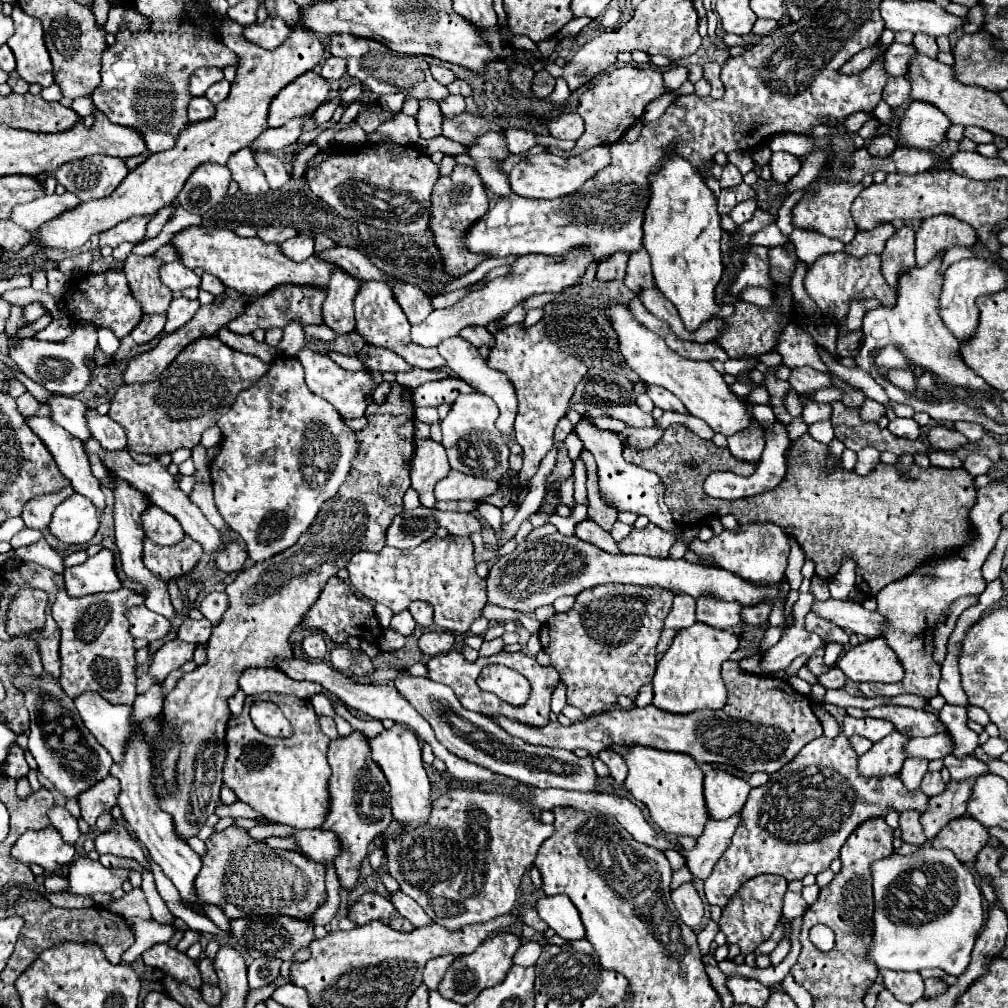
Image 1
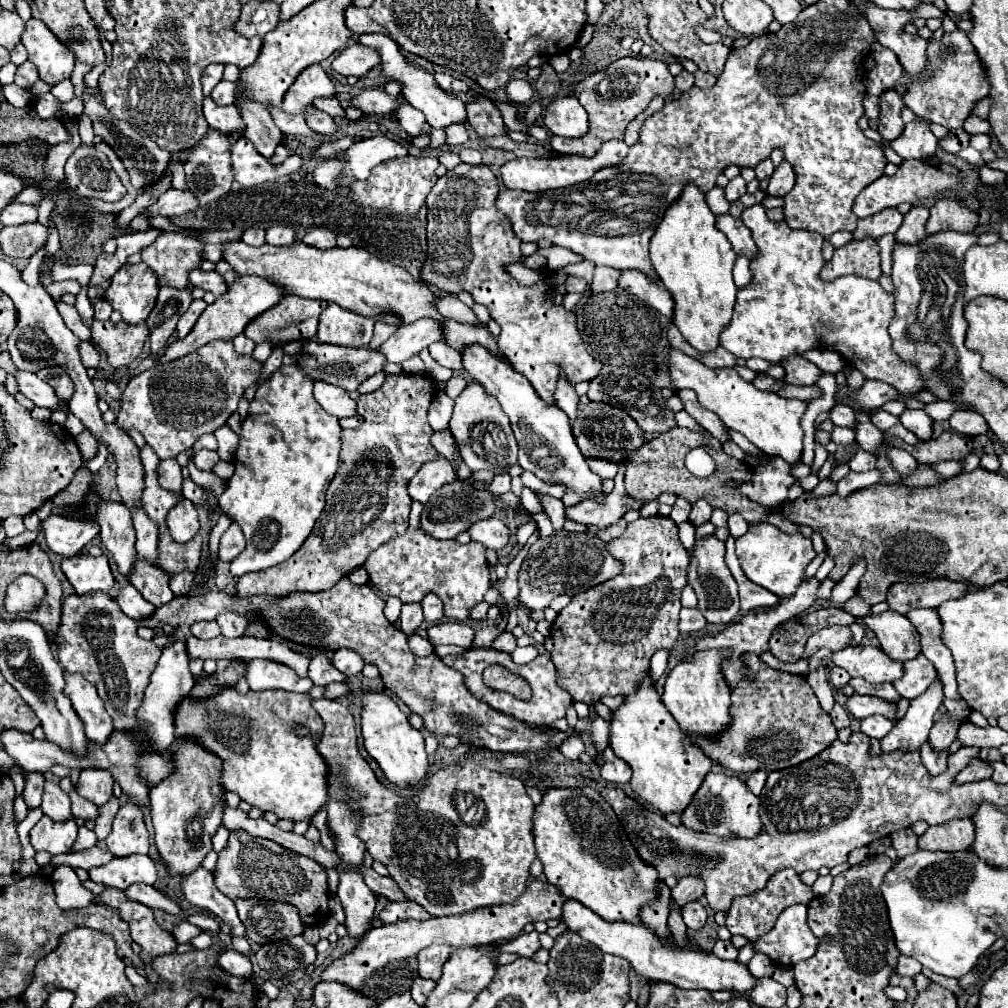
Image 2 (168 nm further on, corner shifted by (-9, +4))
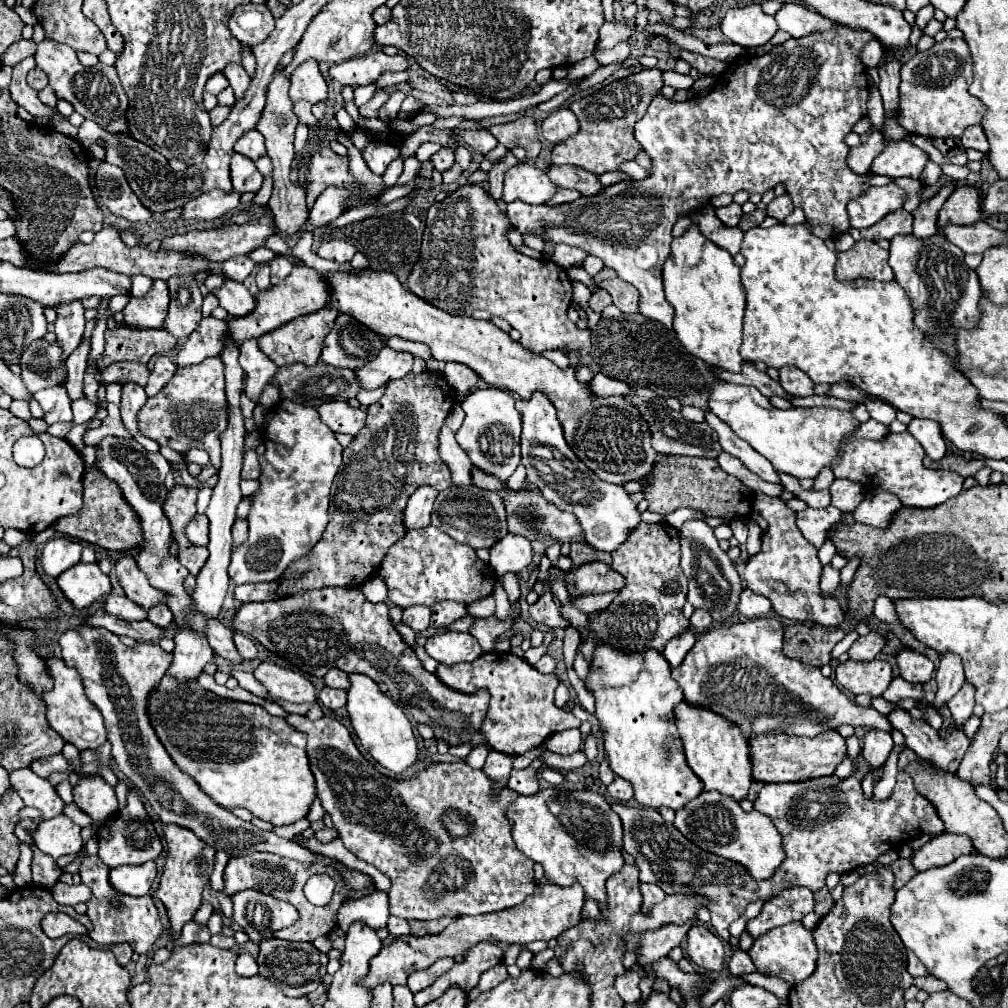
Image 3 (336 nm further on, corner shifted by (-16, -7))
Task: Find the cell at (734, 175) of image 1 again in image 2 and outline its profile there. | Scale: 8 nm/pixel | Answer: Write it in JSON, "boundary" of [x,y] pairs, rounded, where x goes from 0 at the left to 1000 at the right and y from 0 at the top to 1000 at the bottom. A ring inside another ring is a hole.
{"boundary":[[[731,174],[731,176],[727,176],[725,180],[723,180],[723,184],[719,186],[719,193],[721,193],[721,197],[723,199],[731,199],[735,193],[739,193],[741,191],[741,180],[735,176],[735,174]]]}

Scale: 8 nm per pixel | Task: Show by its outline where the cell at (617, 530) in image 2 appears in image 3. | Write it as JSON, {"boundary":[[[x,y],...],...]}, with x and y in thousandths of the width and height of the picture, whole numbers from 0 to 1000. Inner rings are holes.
{"boundary":[[[569,538],[569,540],[566,540],[565,554],[567,554],[567,562],[569,563],[573,563],[575,560],[581,560],[581,558],[607,560],[607,552],[605,550],[587,546],[587,542],[581,540],[581,538]]]}

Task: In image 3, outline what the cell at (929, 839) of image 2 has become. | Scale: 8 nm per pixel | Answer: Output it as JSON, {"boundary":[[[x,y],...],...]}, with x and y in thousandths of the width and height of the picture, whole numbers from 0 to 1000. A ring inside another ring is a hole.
{"boundary":[[[935,825],[933,829],[927,829],[925,833],[921,833],[921,837],[917,837],[915,841],[907,843],[905,859],[909,861],[909,865],[915,865],[925,859],[938,859],[950,849],[964,847],[964,845],[966,845],[966,839],[964,839],[964,833],[960,833],[960,829]]]}

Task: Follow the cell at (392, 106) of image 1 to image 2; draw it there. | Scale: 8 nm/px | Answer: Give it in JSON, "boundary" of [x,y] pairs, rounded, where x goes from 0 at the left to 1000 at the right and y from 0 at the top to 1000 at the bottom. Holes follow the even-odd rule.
{"boundary":[[[398,98],[396,106],[392,108],[392,114],[394,114],[398,128],[402,128],[408,136],[416,134],[420,128],[426,132],[426,126],[422,124],[422,114],[416,108],[410,108],[410,104],[406,104],[406,100]]]}

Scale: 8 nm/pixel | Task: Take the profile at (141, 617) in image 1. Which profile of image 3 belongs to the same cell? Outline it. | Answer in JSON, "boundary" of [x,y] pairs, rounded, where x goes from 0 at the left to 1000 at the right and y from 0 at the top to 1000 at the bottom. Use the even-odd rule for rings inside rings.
{"boundary":[[[107,589],[101,597],[103,605],[107,605],[109,609],[121,613],[121,615],[143,615],[145,609],[137,599],[131,599],[131,595],[127,595],[125,591],[115,591],[115,589]]]}

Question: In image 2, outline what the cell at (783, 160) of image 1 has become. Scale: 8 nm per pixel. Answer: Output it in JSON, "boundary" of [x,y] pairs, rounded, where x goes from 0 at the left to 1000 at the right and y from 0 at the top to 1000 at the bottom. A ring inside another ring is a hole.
{"boundary":[[[777,160],[773,166],[769,166],[769,172],[765,174],[761,191],[763,193],[779,193],[787,188],[789,178],[791,178],[791,174],[787,172],[787,166],[781,160]]]}

